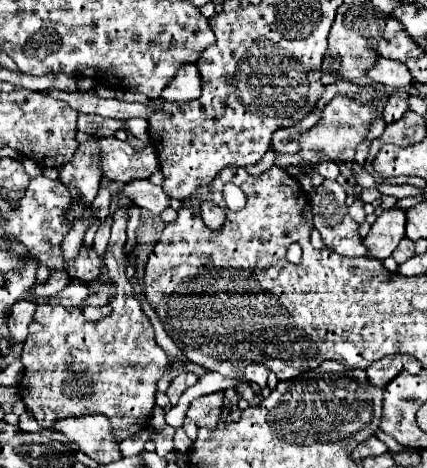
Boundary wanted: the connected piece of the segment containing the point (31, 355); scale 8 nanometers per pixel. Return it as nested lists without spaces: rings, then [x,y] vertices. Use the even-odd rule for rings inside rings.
[[[118,207],[104,253],[108,277],[118,289],[112,299],[112,315],[90,323],[78,307],[44,303],[37,306],[30,323],[30,335],[22,351],[24,375],[18,389],[24,405],[44,429],[66,417],[104,415],[110,419],[114,439],[120,443],[142,431],[152,415],[156,381],[170,369],[170,363],[154,339],[152,323],[142,313],[132,283],[126,279],[126,223],[128,207]]]

